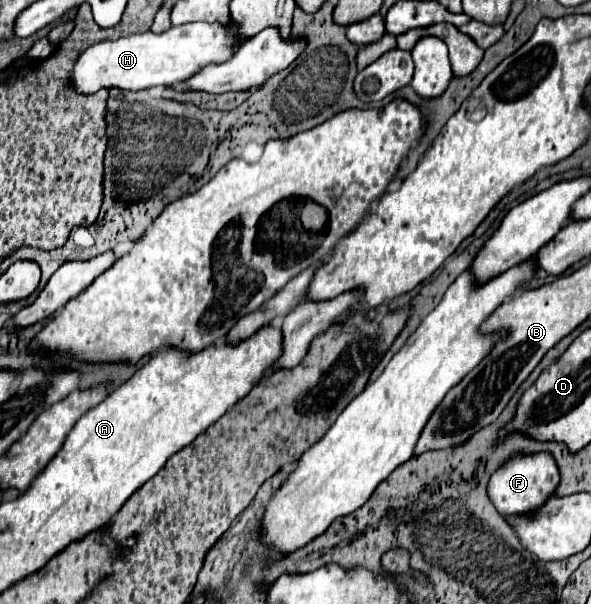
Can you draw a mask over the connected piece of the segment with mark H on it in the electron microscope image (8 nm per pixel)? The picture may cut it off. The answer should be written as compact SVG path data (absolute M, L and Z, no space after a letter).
M186 23L170 27L160 35L146 31L118 37L114 41L100 41L78 55L74 69L70 71L70 87L82 95L92 95L100 89L112 87L122 91L140 91L156 85L174 87L194 75L198 67L230 59L238 47L240 43L232 37L232 27L220 23Z

